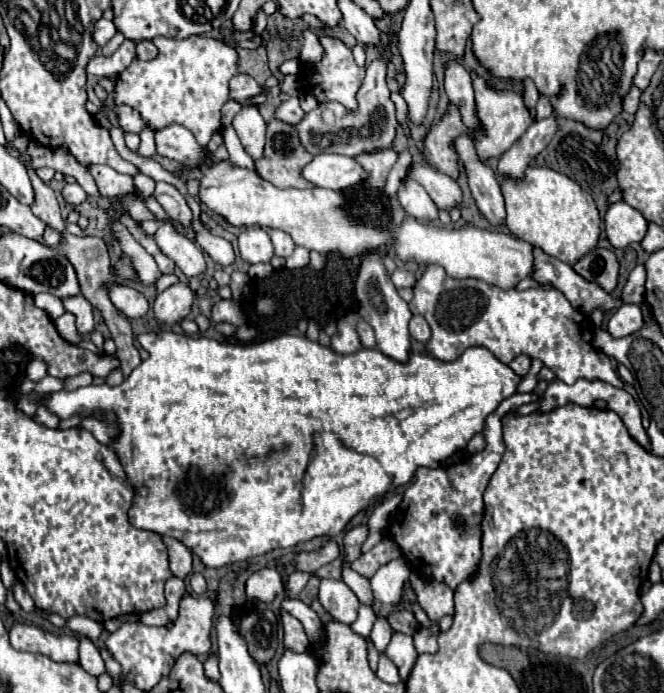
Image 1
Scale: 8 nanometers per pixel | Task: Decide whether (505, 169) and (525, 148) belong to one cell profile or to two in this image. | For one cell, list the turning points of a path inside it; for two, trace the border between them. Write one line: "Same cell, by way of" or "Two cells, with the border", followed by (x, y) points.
Same cell, by way of (518, 161)

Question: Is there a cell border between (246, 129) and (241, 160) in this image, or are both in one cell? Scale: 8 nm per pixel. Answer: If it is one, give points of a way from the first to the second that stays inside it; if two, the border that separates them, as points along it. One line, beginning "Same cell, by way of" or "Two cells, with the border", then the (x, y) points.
Two cells, with the border (232, 124), (235, 132), (237, 132), (240, 143), (243, 145), (244, 151), (255, 160)

